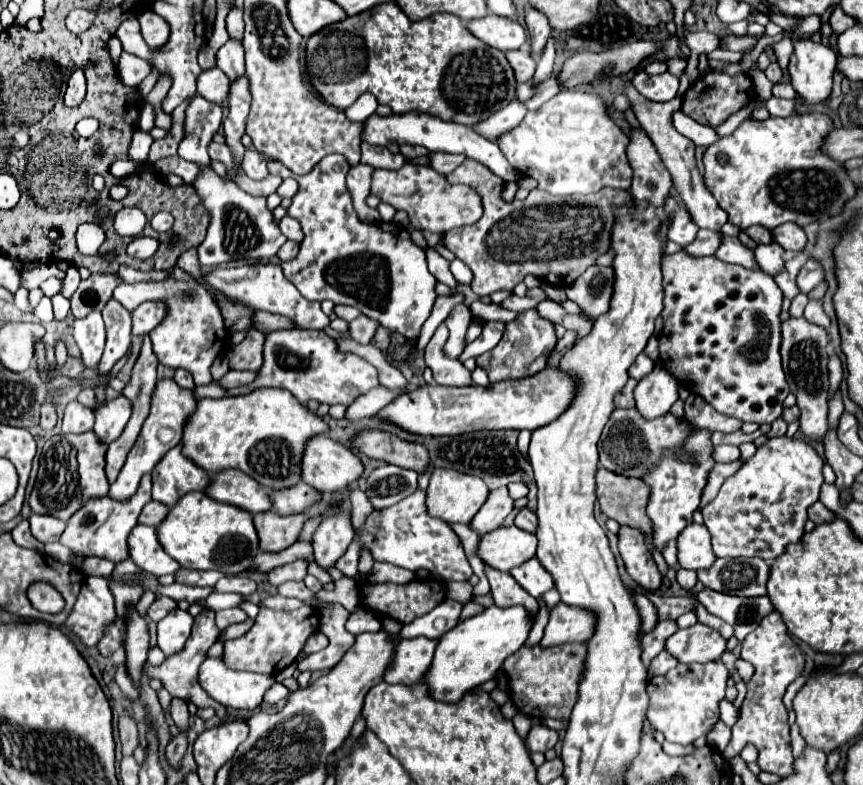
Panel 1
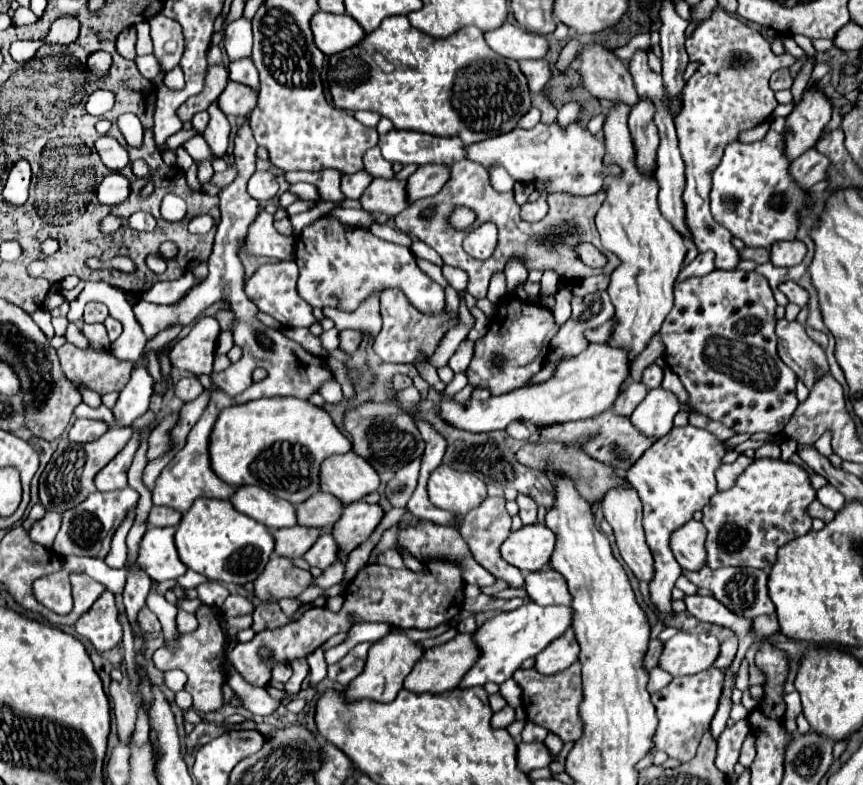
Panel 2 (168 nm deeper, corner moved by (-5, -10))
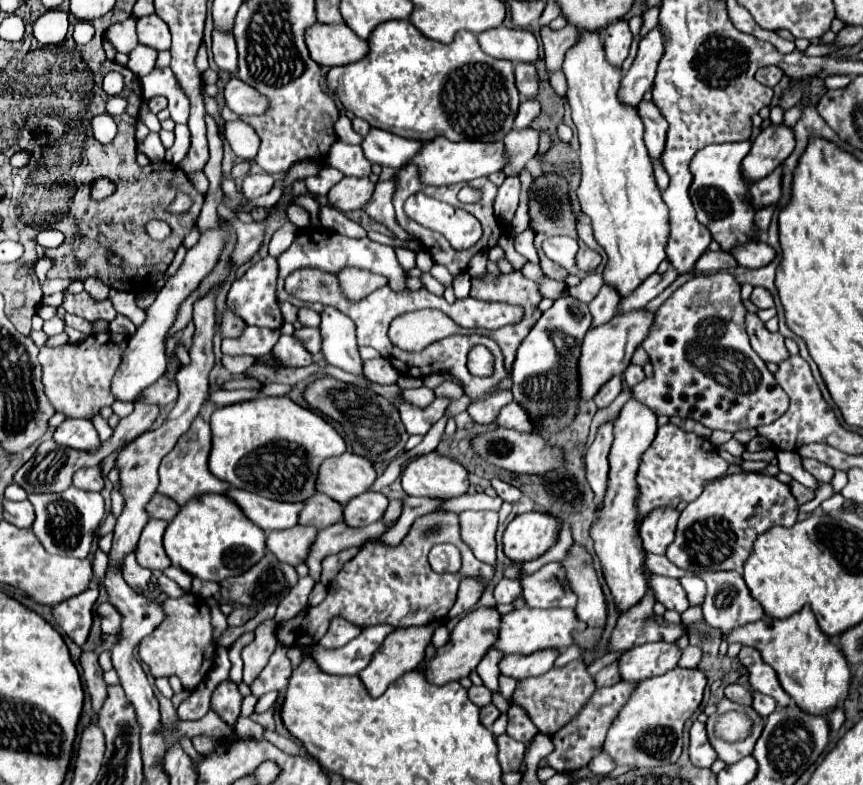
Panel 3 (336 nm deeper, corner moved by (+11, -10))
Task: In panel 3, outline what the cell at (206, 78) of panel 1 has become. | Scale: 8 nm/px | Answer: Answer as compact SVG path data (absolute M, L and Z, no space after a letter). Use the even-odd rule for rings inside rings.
M232 76L224 86L224 102L236 114L262 114L268 104L264 96L236 76Z

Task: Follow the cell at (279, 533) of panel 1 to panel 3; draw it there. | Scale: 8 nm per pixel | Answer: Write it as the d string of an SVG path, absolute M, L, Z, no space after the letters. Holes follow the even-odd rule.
M294 526L280 532L270 532L266 536L266 548L276 554L282 562L288 562L290 566L298 566L306 560L306 554L310 550L310 542L316 538L316 528L312 526Z

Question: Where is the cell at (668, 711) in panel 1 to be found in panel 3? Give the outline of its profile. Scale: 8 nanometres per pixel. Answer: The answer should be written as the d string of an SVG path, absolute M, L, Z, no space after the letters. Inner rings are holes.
M676 668L660 678L648 678L632 692L632 698L614 718L604 740L604 752L610 754L618 766L628 764L636 768L656 768L674 764L682 752L684 722L698 710L706 688L706 676L698 668Z

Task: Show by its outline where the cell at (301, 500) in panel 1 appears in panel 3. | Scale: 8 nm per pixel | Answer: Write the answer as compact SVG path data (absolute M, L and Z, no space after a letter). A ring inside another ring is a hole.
M314 494L304 502L304 508L298 516L298 524L314 526L320 530L332 526L332 522L340 522L340 518L342 518L342 504L334 502L324 494Z

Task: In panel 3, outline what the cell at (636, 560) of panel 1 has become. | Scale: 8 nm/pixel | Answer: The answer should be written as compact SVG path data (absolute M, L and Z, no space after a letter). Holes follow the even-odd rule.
M612 422L604 424L596 440L586 452L586 480L594 492L594 504L600 508L604 504L606 488L608 488L608 452L612 446Z

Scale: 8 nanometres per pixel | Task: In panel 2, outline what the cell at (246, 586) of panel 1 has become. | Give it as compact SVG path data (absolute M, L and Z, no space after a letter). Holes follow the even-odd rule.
M206 582L206 584L200 584L196 586L196 592L198 592L198 598L202 604L208 604L208 606L222 606L222 602L226 600L226 596L230 594L222 584L218 582Z

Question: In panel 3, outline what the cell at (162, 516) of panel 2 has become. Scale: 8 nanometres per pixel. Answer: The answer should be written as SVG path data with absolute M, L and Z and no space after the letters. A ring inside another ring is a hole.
M154 494L152 500L150 500L148 506L146 506L146 512L148 512L150 518L170 522L170 520L176 516L178 506L176 506L170 498L164 498L164 496L160 496L160 494Z

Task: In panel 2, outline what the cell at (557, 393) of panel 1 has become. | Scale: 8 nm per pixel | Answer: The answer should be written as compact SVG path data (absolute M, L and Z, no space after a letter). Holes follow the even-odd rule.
M604 342L604 344L590 344L582 354L562 362L548 382L542 382L542 384L536 384L536 386L522 386L522 388L516 388L516 390L506 392L502 396L492 396L486 402L468 400L466 404L458 404L452 398L442 398L442 402L440 402L442 418L446 422L450 422L452 426L468 430L468 432L504 430L512 420L526 420L526 422L532 422L534 426L548 426L548 424L558 424L558 422L572 422L572 420L582 420L582 418L594 418L594 416L606 412L608 408L612 408L612 404L618 398L624 382L628 380L628 374L630 374L628 350L610 346L608 342Z

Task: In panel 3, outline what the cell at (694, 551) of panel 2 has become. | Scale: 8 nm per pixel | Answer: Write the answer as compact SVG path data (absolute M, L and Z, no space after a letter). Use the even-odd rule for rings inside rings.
M654 510L644 518L640 526L640 538L644 550L652 554L666 554L666 548L674 542L678 510Z

